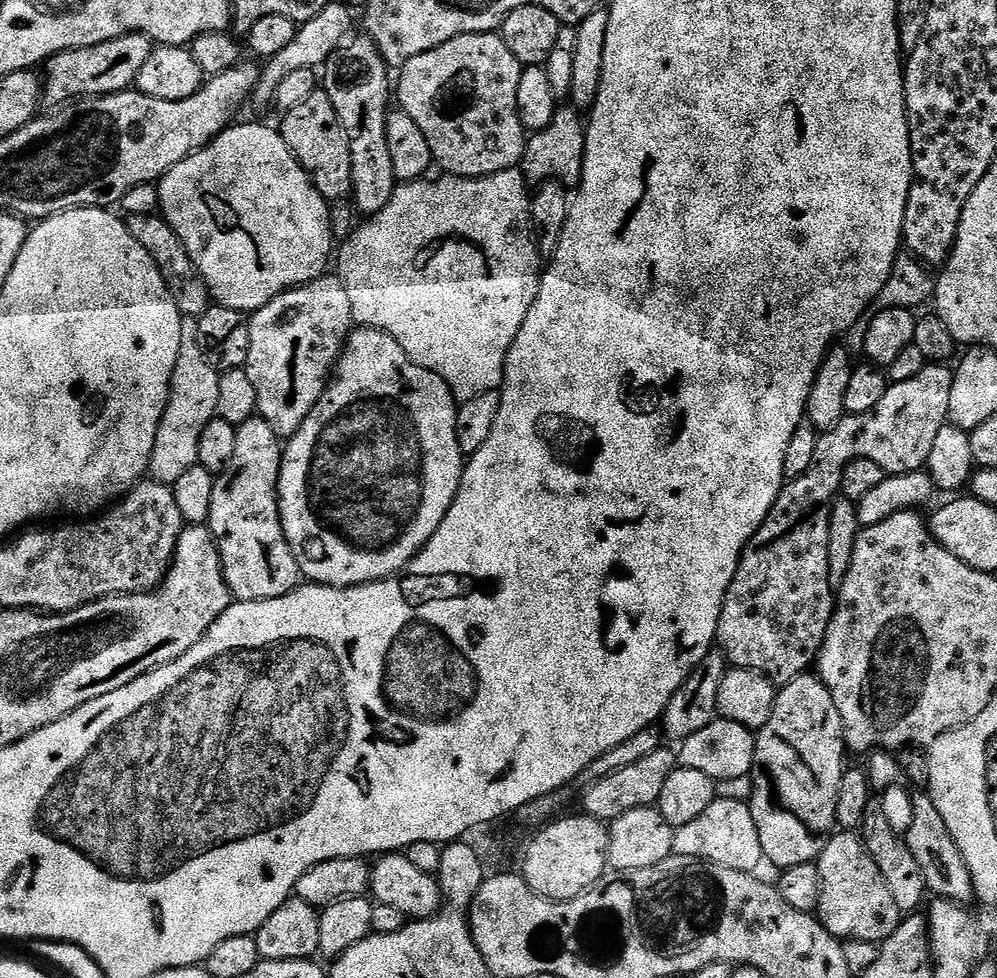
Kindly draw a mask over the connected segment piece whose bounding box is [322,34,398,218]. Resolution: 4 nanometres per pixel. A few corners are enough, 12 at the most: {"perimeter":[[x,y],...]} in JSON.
{"perimeter":[[367,35],[328,59],[322,88],[348,136],[361,217],[398,187],[390,69]]}

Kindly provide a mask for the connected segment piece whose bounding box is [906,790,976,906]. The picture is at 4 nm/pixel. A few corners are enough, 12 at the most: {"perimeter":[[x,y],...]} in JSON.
{"perimeter":[[911,793],[906,835],[929,893],[965,906],[976,883],[942,814]]}

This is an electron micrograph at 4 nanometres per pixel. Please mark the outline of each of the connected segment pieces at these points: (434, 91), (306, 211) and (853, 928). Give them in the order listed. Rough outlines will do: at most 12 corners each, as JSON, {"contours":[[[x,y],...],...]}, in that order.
{"contours":[[[496,32],[399,69],[447,175],[523,161],[522,66]],[[233,123],[160,177],[221,308],[325,275],[329,201]],[[855,831],[818,861],[818,919],[837,940],[880,944],[902,913]]]}

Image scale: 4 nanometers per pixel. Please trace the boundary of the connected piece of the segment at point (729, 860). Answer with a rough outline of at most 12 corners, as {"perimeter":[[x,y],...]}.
{"perimeter":[[717,797],[673,853],[739,872],[763,865],[751,805]]}

